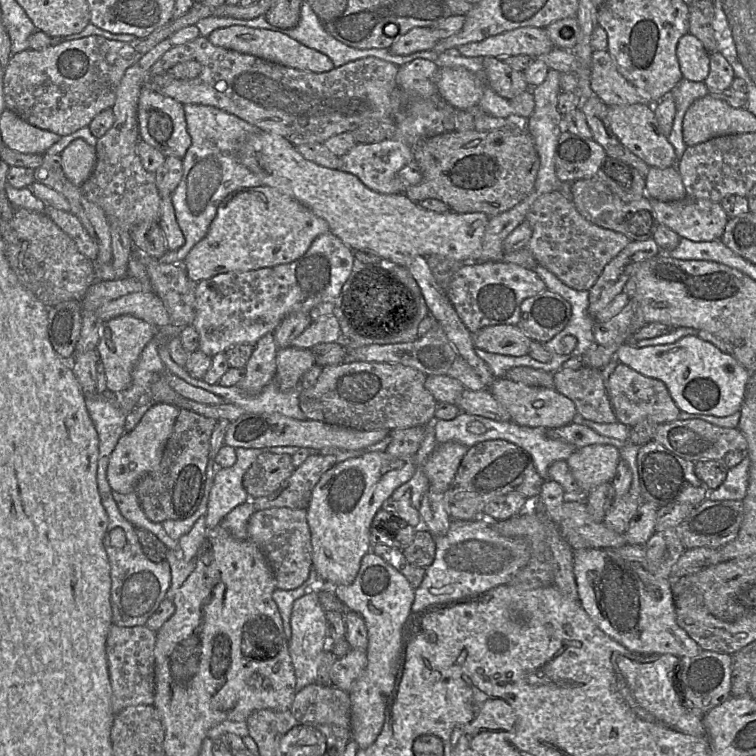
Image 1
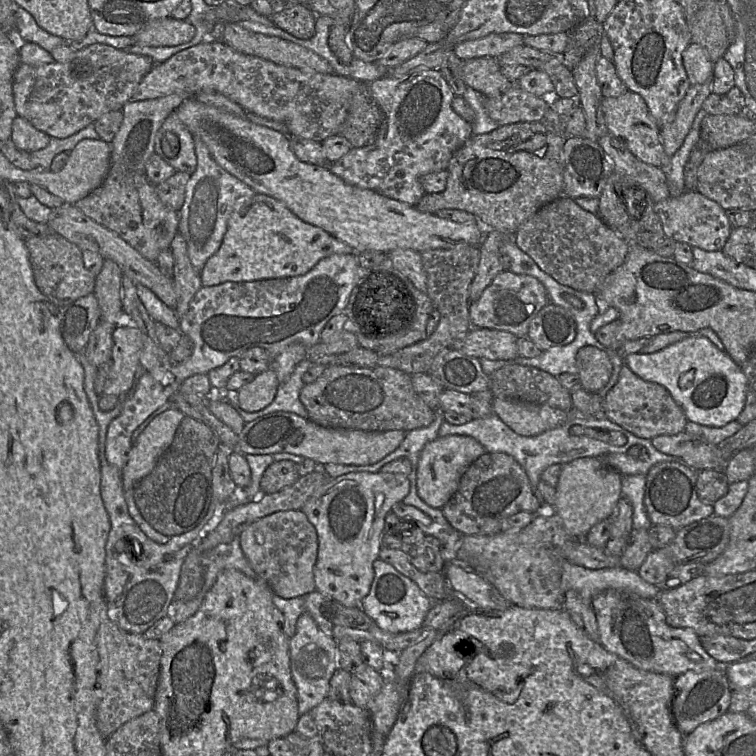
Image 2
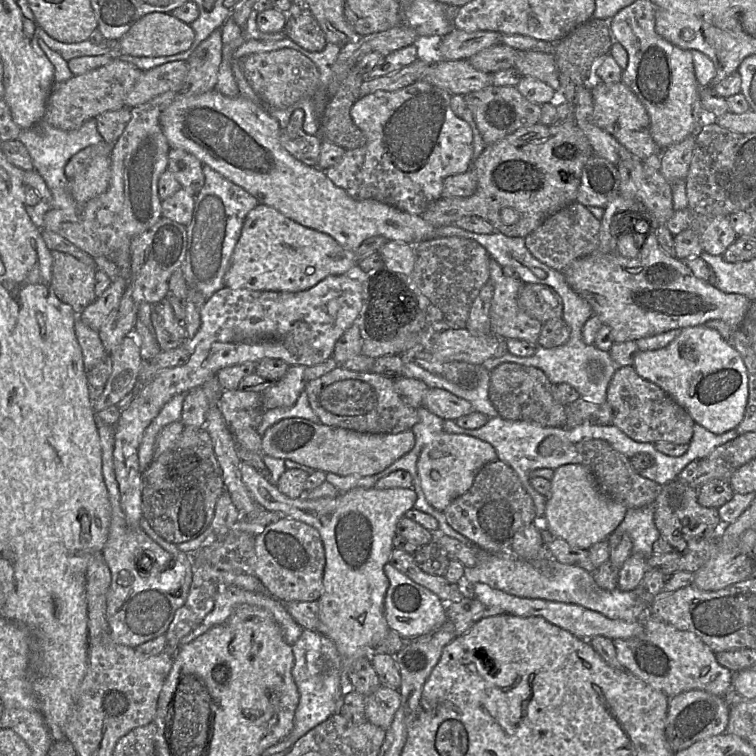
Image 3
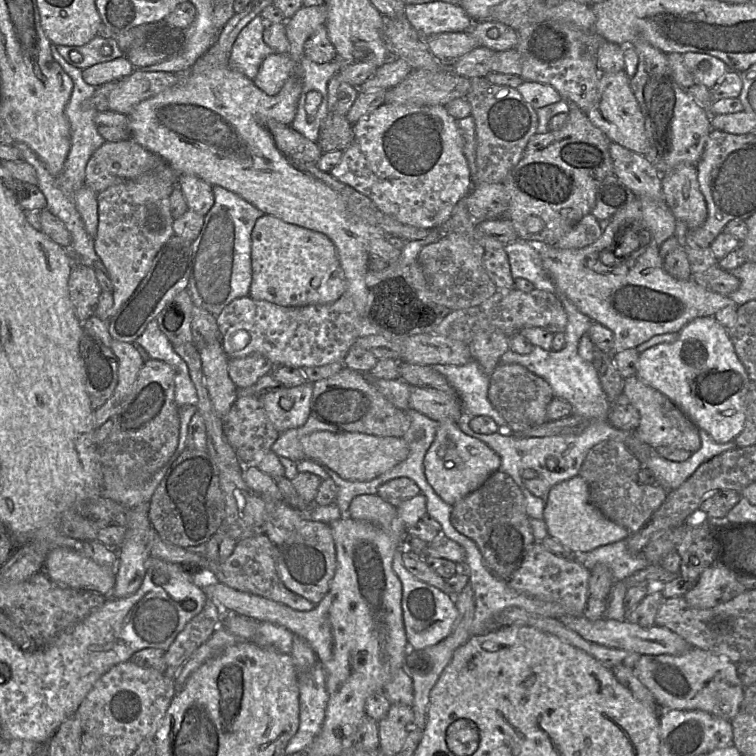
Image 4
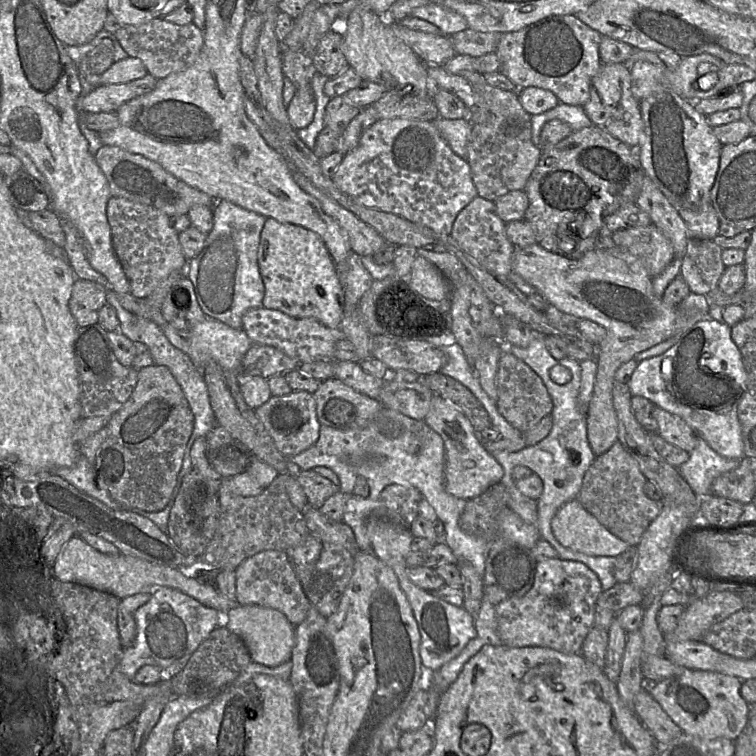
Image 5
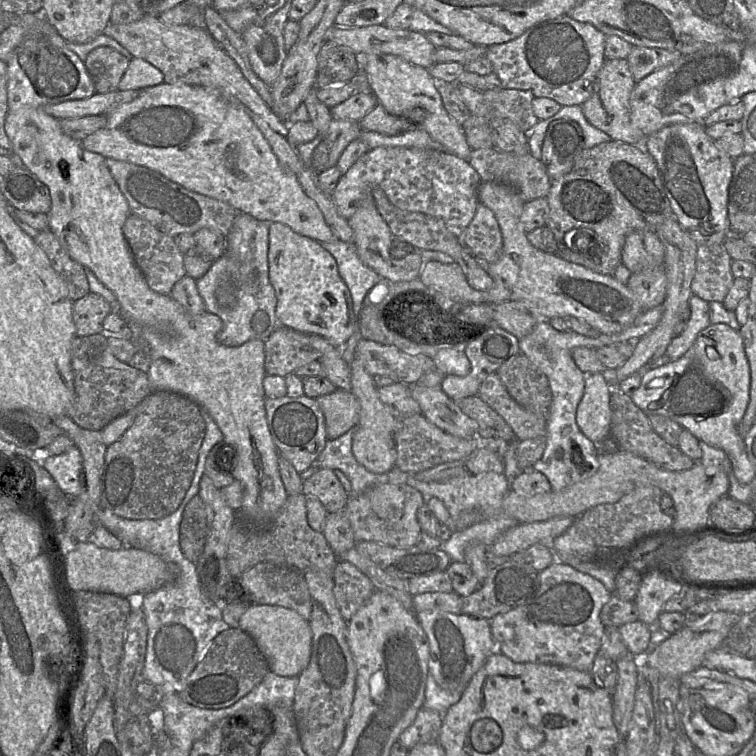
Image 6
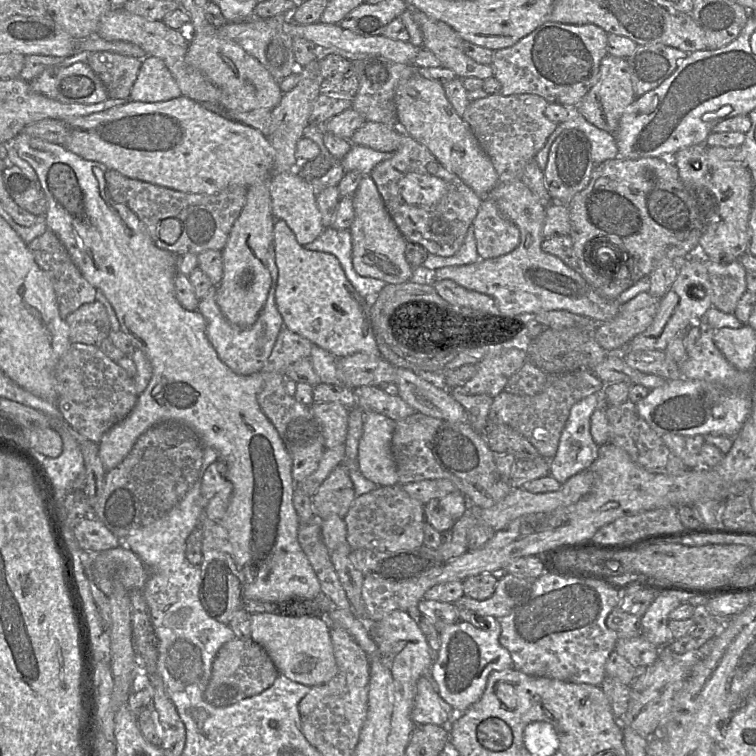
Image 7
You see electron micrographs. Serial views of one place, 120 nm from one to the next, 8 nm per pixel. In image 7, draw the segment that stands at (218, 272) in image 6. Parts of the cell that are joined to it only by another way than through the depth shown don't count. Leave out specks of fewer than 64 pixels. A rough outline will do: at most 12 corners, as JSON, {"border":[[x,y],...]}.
{"border":[[267,253],[271,287],[252,326],[225,318],[216,286],[197,310],[221,361],[234,373],[263,371],[284,327],[275,302],[278,268]]}

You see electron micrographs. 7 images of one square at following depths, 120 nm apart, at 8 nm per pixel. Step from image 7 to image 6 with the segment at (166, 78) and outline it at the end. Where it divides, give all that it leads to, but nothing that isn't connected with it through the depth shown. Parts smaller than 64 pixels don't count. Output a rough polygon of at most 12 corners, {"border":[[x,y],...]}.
{"border":[[131,58],[118,89],[141,91],[164,82],[158,68]]}

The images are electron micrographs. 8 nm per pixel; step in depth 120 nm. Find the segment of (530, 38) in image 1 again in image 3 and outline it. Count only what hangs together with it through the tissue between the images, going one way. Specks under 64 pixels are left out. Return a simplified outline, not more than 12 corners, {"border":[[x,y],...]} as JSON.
{"border":[[453,29],[441,37],[442,60],[468,60],[500,44],[498,32]]}

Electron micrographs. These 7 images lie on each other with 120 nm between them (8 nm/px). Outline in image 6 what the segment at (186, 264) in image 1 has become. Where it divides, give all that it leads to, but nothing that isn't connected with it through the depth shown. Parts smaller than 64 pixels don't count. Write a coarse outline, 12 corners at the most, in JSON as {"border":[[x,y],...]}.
{"border":[[269,224],[279,325],[342,348],[358,330],[335,258]]}

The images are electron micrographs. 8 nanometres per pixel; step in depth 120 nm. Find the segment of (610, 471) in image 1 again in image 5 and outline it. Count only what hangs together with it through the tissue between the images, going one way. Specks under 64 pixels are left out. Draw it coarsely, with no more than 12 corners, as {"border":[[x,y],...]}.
{"border":[[578,499],[558,509],[560,544],[617,557],[630,546]]}

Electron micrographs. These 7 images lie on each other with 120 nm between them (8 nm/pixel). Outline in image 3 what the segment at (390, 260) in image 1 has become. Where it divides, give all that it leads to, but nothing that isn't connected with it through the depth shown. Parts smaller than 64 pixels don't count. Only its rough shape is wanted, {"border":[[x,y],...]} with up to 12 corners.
{"border":[[214,89],[162,112],[170,148],[354,251],[434,238],[294,158],[279,122]]}

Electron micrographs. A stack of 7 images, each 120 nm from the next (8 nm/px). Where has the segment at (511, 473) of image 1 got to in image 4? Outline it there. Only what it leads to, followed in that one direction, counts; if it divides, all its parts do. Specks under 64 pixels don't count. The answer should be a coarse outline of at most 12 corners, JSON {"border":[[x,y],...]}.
{"border":[[500,469],[452,505],[457,531],[507,583],[535,542]]}

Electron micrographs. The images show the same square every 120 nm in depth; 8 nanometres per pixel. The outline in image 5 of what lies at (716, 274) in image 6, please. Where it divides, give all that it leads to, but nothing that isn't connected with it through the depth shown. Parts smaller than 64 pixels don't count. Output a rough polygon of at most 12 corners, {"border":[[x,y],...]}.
{"border":[[690,238],[681,276],[691,293],[719,288],[726,268],[714,240]]}

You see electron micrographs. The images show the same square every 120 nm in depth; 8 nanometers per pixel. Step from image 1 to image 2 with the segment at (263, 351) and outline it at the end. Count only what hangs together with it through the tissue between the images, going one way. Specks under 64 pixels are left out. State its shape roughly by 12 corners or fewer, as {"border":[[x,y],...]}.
{"border":[[271,366],[237,391],[247,412],[264,409],[278,385]]}

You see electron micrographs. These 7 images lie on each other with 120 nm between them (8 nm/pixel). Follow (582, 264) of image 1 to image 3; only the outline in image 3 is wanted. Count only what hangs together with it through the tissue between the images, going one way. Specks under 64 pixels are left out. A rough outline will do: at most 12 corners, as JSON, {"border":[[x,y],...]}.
{"border":[[579,202],[524,238],[531,254],[563,272],[594,253],[601,222]]}

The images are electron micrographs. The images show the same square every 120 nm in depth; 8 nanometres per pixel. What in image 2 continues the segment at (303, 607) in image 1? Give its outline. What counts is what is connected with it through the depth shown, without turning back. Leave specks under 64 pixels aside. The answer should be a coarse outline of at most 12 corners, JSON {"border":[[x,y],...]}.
{"border":[[304,611],[289,642],[298,711],[328,697],[337,640]]}

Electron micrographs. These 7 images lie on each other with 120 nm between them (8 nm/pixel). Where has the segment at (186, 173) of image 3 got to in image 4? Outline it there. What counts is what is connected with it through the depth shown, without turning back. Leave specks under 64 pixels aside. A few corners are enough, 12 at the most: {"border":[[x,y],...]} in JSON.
{"border":[[179,174],[188,209],[205,216],[214,204],[212,186]]}

